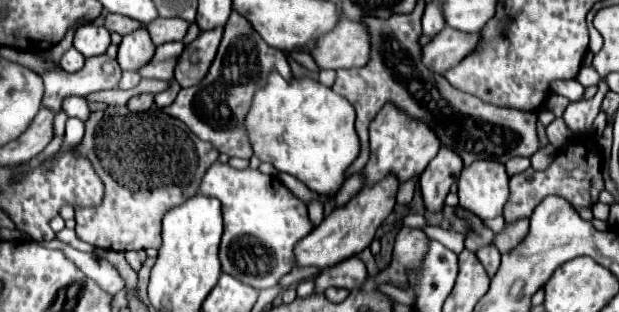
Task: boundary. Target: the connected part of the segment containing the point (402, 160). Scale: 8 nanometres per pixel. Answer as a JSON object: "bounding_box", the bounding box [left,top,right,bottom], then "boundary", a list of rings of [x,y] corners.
{"bounding_box":[365,105,441,183],"boundary":[[[383,105],[377,117],[369,123],[369,137],[371,137],[371,159],[365,167],[367,183],[381,181],[389,171],[397,175],[403,183],[413,175],[421,175],[429,161],[437,155],[441,141],[437,141],[435,133],[429,131],[429,125],[421,125],[415,117],[401,113],[395,105]]]}

